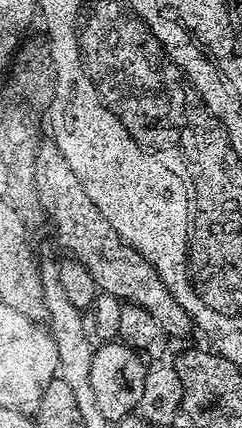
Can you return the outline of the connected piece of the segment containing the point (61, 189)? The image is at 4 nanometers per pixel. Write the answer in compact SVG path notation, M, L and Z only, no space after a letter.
M50 138L39 141L35 159L35 199L38 200L40 209L51 215L55 236L59 239L60 246L67 251L66 255L85 266L100 293L143 307L160 323L168 337L183 336L187 331L192 331L190 314L176 302L173 294L169 294L151 264L116 236L109 222L105 222L93 202L89 202L81 182L77 182L77 174L69 170L65 154L57 150L54 140Z

